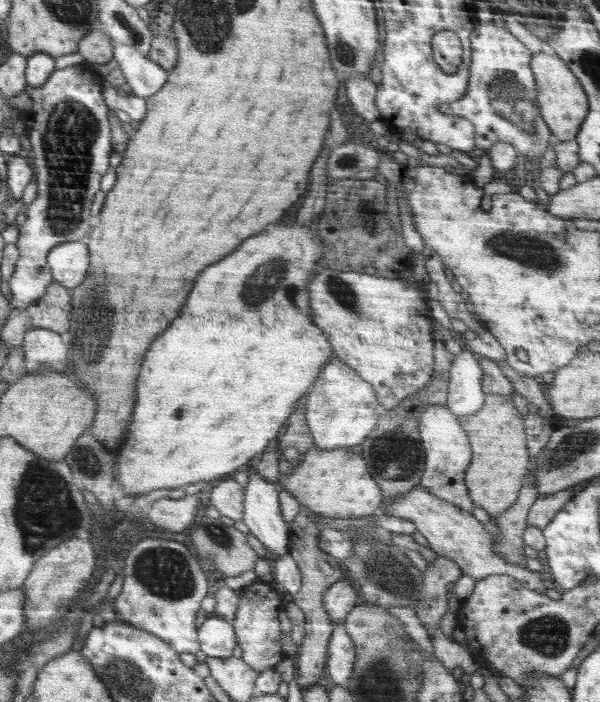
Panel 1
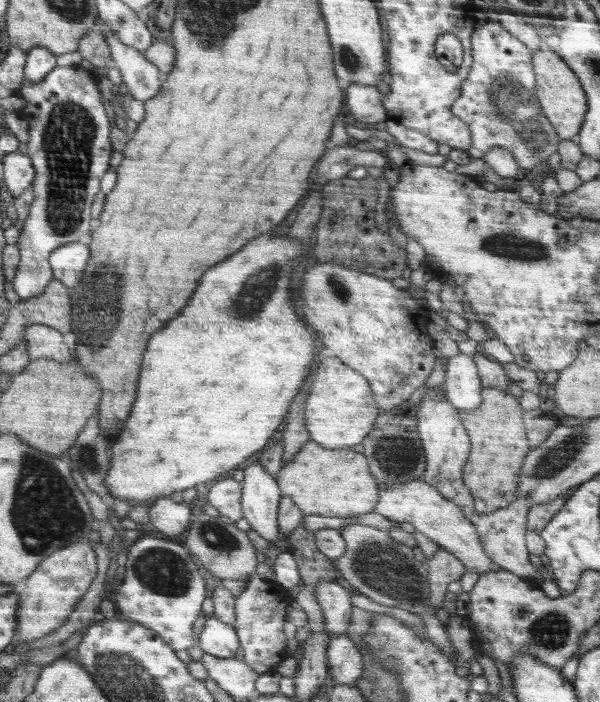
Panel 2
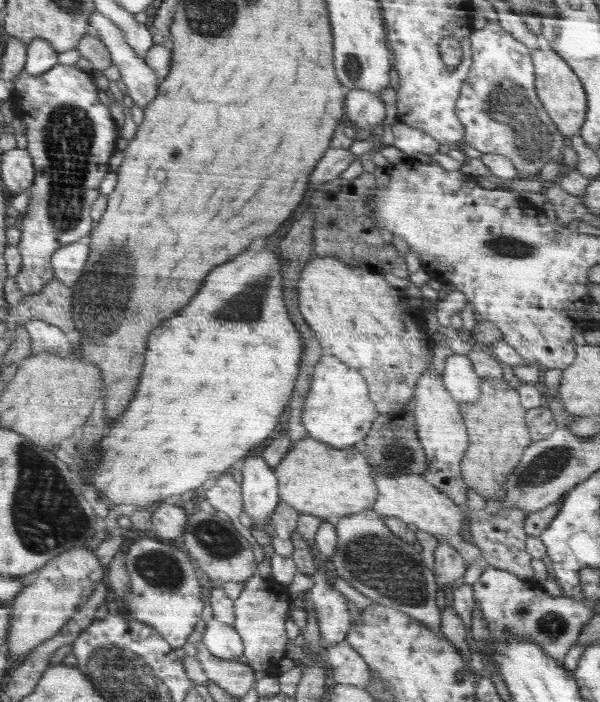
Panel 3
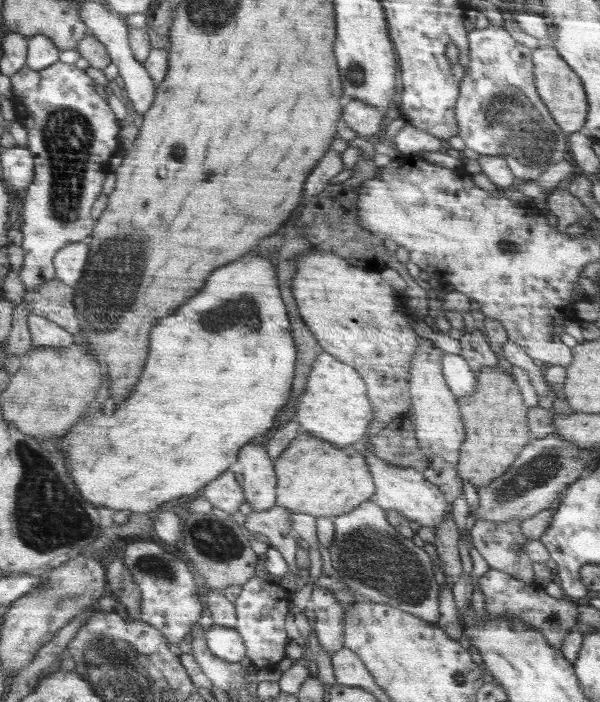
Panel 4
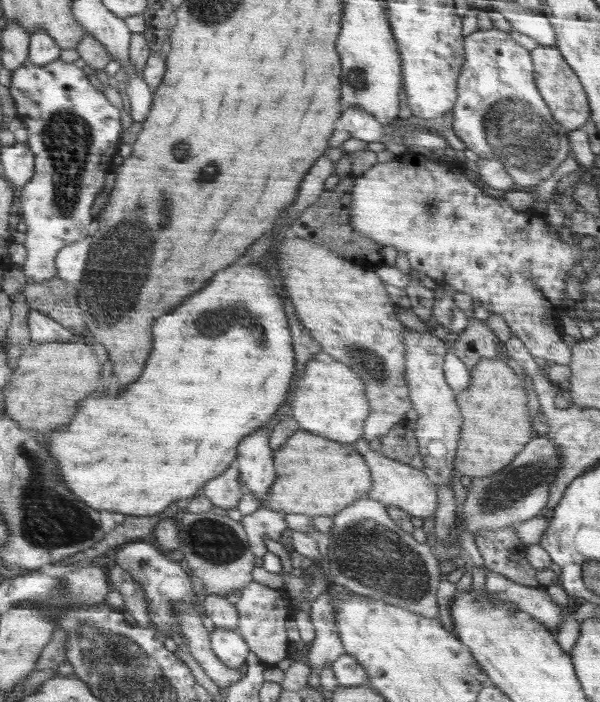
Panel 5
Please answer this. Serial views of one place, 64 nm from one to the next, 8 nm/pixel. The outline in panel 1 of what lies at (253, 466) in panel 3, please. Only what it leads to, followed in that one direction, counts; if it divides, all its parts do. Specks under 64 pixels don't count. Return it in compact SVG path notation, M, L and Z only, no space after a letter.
M256 468L248 471L248 482L245 485L243 496L243 517L250 532L266 546L268 552L281 557L289 553L290 550L290 530L289 525L284 522L279 507L279 487L277 484L264 478Z

